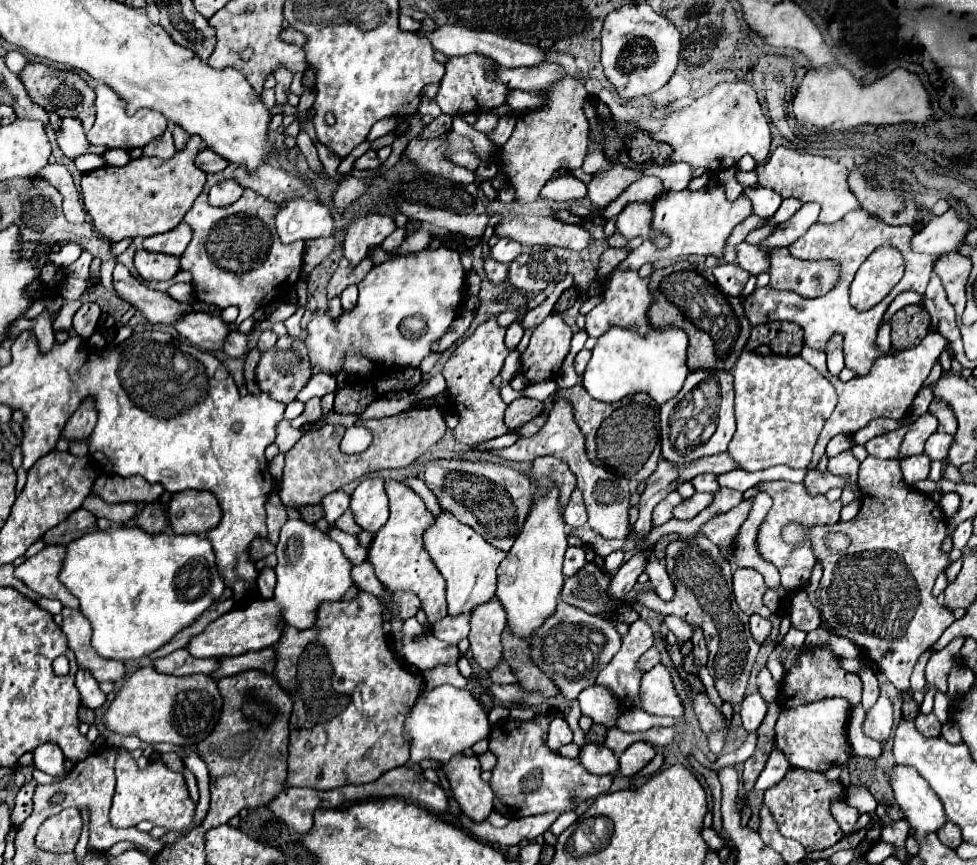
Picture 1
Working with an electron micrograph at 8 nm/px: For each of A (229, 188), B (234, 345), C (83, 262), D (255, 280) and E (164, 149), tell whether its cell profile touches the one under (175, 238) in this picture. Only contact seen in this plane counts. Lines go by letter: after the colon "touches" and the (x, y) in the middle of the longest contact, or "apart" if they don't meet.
A: apart
B: apart
C: apart
D: touches (191, 236)
E: apart

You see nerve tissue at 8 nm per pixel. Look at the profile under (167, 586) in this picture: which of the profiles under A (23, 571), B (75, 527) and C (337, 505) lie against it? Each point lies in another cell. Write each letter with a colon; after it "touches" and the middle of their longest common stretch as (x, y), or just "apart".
A: touches (64, 584)
B: touches (81, 536)
C: apart

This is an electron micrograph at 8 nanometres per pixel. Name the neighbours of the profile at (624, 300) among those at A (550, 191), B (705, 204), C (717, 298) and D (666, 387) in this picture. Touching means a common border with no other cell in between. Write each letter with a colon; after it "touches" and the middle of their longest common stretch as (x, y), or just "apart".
A: apart
B: touches (626, 270)
C: touches (651, 302)
D: touches (624, 327)

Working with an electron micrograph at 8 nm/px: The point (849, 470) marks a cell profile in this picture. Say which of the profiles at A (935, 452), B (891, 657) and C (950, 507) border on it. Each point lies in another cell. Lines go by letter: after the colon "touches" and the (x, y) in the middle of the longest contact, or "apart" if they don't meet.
A: apart
B: touches (857, 476)
C: apart

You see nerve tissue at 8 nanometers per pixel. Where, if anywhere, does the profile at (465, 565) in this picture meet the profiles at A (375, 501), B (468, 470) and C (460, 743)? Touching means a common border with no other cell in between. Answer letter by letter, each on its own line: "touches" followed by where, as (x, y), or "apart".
A: apart
B: touches (474, 530)
C: apart

